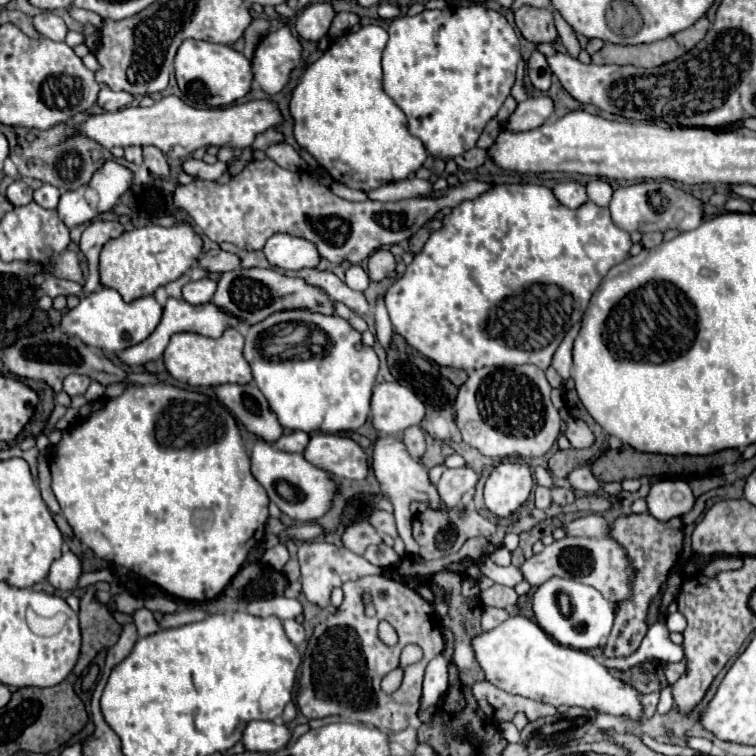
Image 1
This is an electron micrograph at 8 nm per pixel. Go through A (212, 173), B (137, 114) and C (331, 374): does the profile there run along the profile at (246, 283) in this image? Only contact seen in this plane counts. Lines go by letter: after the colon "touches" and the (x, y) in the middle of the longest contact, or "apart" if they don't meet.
A: apart
B: apart
C: touches (289, 310)

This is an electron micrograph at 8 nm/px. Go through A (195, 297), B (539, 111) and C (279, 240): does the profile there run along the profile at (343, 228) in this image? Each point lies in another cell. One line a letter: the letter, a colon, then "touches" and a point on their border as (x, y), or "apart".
A: apart
B: apart
C: touches (296, 236)

